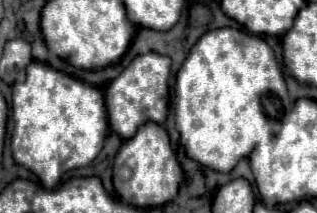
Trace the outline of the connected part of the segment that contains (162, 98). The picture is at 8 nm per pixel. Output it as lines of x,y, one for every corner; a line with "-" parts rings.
147,53
135,57
131,65
117,79
109,83
109,87
105,89
109,125
121,139
129,139
129,135
135,135
141,123
147,121
161,123
161,125
165,123
167,99
169,99
169,87
167,87
169,73
171,73
171,59
167,55

